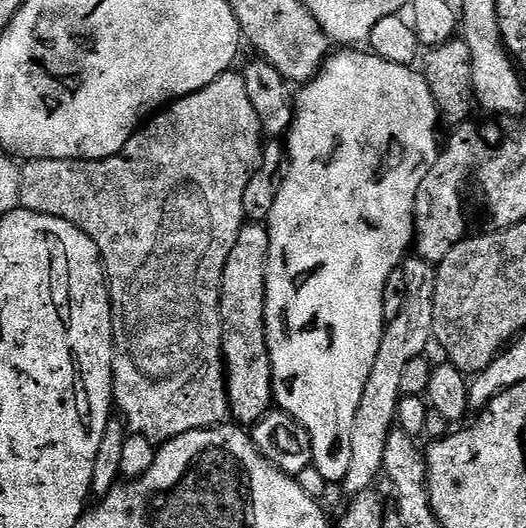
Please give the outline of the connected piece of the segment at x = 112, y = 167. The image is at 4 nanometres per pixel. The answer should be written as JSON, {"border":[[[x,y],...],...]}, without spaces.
{"border":[[[230,72],[228,74],[219,75],[214,82],[207,84],[207,88],[203,88],[194,94],[188,94],[185,98],[179,98],[168,108],[162,109],[160,112],[152,115],[152,117],[142,125],[140,130],[136,130],[131,136],[131,140],[127,140],[127,144],[121,149],[120,154],[116,154],[110,158],[104,158],[98,162],[84,162],[81,158],[72,158],[71,160],[35,158],[26,161],[24,165],[20,167],[22,174],[18,198],[20,205],[31,212],[55,216],[56,218],[62,218],[71,224],[75,224],[84,234],[91,236],[95,248],[101,254],[101,266],[105,269],[105,286],[109,290],[109,303],[111,304],[111,316],[113,317],[113,401],[115,403],[115,410],[123,419],[124,425],[128,427],[132,433],[143,436],[154,444],[170,442],[175,436],[186,434],[192,430],[207,430],[214,426],[222,425],[222,423],[230,417],[229,397],[225,391],[225,359],[221,357],[221,285],[223,284],[223,268],[227,264],[227,256],[231,256],[231,248],[235,246],[235,239],[239,236],[241,227],[246,225],[247,222],[245,213],[243,212],[243,191],[247,188],[247,180],[251,178],[254,170],[257,169],[257,163],[261,161],[262,149],[263,135],[261,132],[261,117],[255,112],[254,106],[251,105],[251,99],[247,97],[247,88],[245,87],[245,82],[241,79],[240,73]]]}

